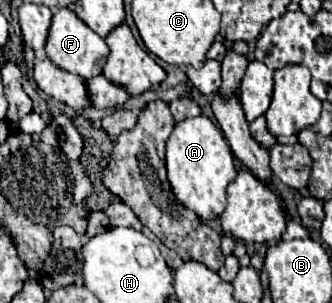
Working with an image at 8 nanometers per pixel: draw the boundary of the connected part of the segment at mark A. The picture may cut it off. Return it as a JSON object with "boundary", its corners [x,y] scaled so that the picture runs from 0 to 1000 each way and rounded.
{"boundary":[[[557,389],[527,409],[503,469],[503,594],[539,673],[581,693],[611,733],[660,719],[678,693],[678,620],[714,581],[702,515],[684,502],[684,469],[666,429],[623,389]]]}

